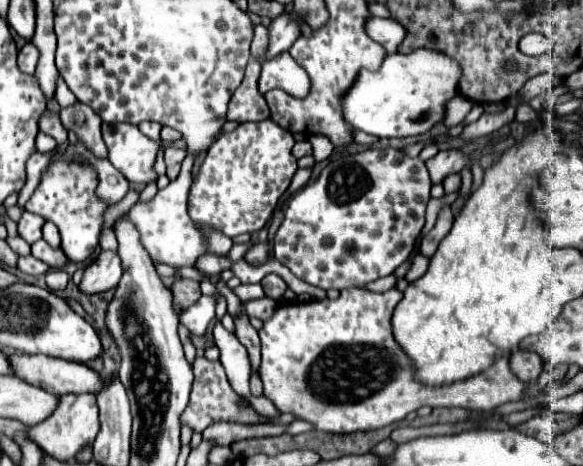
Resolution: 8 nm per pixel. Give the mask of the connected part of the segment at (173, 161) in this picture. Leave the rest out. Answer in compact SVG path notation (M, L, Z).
M167 146L165 148L165 164L167 164L167 176L169 176L169 180L175 180L179 176L181 162L183 162L185 154L187 154L185 150L175 148L175 146Z

